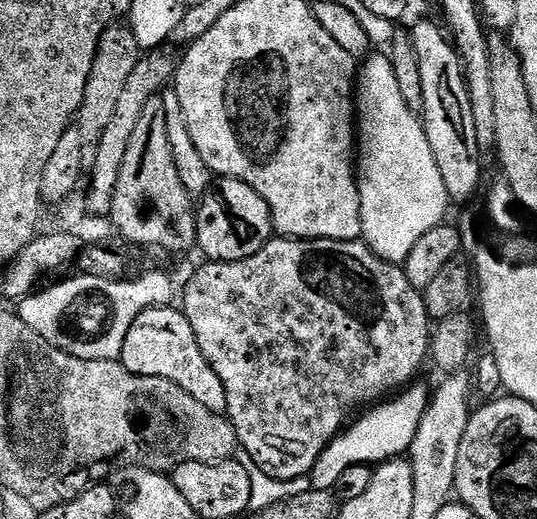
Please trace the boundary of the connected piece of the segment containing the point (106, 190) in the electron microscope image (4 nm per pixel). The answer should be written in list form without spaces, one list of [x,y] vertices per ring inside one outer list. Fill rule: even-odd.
[[[167,49],[147,51],[141,57],[138,68],[130,72],[126,85],[120,95],[114,116],[102,132],[102,140],[98,142],[94,164],[90,167],[92,179],[88,182],[88,198],[86,209],[96,215],[111,215],[114,204],[114,188],[118,188],[118,176],[122,176],[122,160],[126,160],[126,152],[130,148],[130,139],[134,137],[134,127],[146,108],[149,100],[154,100],[175,79],[178,65],[177,55],[167,54]]]

